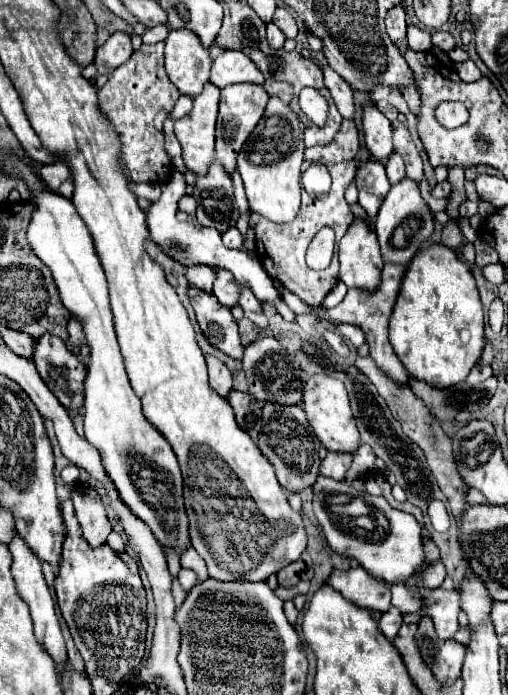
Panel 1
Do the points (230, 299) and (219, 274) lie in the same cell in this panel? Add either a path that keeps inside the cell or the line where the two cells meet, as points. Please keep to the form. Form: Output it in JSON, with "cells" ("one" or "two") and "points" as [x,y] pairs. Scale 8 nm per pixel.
{"cells":"one","points":[[221,288]]}

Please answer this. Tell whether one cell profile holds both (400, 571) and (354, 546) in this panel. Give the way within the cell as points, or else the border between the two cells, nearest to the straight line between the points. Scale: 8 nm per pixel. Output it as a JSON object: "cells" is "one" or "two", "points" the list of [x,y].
{"cells":"one","points":[[383,564]]}

